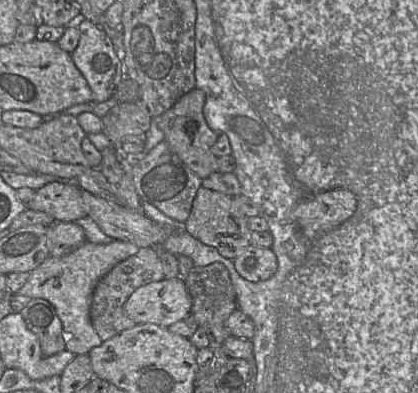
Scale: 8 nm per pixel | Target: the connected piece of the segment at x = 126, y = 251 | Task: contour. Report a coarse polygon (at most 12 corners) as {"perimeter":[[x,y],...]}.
{"perimeter":[[85,241],[46,258],[17,294],[48,301],[65,350],[103,342],[90,319],[95,286],[133,243]]}

